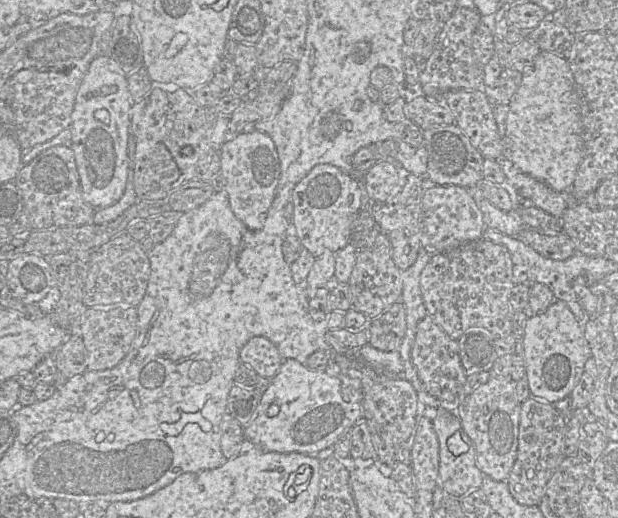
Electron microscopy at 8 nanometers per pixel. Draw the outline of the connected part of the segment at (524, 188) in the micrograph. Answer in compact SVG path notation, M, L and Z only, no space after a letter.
M503 154L495 160L502 168L506 181L523 199L522 206L536 206L546 213L560 217L568 207L576 203L569 192L557 192L517 168Z

